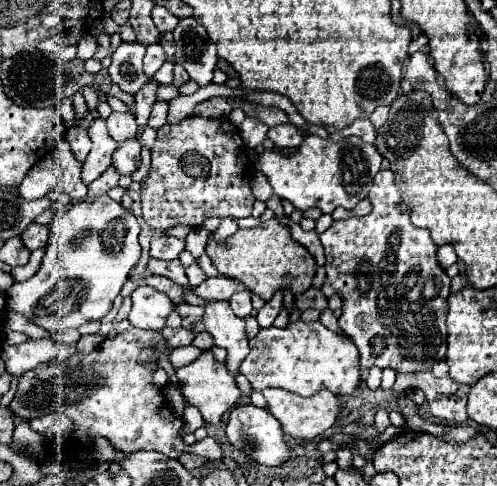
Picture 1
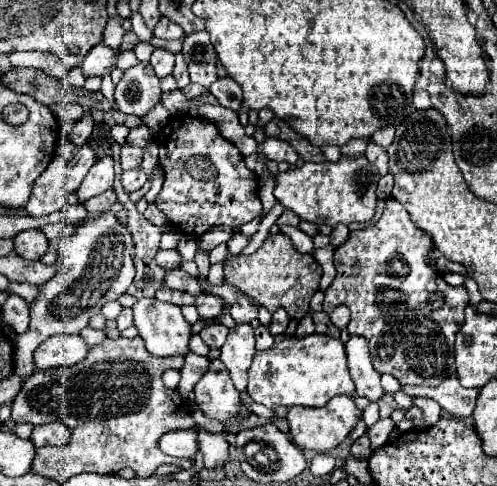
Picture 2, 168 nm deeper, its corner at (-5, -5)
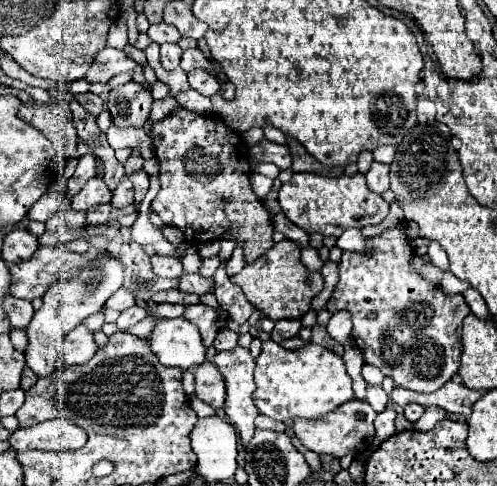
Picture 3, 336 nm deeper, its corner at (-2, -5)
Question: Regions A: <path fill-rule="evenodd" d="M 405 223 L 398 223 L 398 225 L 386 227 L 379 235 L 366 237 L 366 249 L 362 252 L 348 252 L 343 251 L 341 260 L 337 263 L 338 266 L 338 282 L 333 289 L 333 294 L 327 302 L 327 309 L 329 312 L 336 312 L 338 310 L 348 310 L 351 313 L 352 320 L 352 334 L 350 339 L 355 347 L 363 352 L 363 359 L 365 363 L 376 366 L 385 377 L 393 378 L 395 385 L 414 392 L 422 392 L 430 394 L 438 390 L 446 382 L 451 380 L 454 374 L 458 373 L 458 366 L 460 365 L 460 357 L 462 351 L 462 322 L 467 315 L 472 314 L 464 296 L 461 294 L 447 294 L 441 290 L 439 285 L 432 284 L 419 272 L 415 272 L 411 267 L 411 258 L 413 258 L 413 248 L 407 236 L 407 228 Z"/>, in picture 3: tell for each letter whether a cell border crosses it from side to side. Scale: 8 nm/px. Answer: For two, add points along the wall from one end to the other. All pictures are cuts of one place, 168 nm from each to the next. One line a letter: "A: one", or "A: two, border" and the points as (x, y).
A: one

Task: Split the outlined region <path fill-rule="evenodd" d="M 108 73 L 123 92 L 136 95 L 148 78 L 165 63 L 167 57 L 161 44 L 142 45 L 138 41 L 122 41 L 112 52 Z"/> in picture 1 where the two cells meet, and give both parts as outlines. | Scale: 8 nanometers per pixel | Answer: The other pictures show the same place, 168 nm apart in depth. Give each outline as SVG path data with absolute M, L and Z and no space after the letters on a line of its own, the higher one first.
M121 40L120 45L111 54L111 65L108 68L110 79L127 94L136 95L148 81L142 68L145 52L146 45L136 40Z
M161 44L146 46L146 52L143 58L143 74L146 74L147 78L152 78L160 67L165 63L167 57L165 56L165 50Z

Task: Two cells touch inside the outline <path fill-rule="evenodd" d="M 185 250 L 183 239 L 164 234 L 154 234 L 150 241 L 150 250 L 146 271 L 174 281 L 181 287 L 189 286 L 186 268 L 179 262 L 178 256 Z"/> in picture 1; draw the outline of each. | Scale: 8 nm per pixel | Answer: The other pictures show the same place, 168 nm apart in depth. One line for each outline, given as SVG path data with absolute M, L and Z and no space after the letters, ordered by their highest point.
M154 234L150 241L149 256L154 259L176 259L185 250L183 239L164 234Z
M150 257L146 266L146 271L148 271L148 274L159 275L167 278L167 280L174 281L174 283L181 285L181 287L185 288L189 286L186 268L183 268L178 258L161 260Z

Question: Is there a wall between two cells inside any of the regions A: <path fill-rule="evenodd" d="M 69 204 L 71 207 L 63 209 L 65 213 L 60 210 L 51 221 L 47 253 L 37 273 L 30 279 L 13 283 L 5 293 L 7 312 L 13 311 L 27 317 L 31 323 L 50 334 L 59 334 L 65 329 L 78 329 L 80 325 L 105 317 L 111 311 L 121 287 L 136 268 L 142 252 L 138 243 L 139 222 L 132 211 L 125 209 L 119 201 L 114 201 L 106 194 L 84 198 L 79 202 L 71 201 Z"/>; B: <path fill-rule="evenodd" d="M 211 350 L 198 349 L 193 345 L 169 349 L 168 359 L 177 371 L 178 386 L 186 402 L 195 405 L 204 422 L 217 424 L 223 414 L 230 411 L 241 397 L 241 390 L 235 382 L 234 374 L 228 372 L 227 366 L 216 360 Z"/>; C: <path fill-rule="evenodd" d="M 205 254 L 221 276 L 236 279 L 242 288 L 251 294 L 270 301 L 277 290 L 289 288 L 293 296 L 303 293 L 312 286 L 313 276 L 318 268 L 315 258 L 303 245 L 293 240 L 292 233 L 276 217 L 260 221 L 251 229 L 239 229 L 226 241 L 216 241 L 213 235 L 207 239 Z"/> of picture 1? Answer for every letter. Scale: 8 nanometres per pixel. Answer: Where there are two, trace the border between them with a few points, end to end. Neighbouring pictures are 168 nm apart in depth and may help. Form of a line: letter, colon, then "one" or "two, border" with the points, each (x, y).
A: one
B: two, border (202, 352), (188, 363), (175, 369)
C: one

